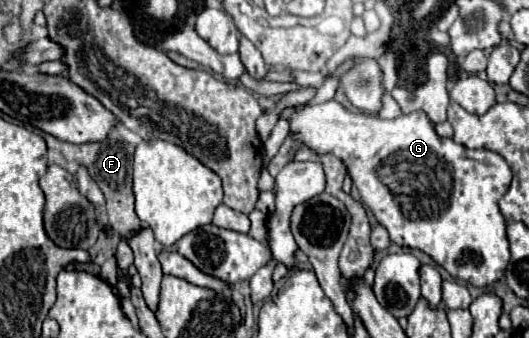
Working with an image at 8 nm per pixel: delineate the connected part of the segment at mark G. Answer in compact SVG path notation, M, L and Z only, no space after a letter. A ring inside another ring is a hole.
M332 99L322 105L284 107L280 119L290 123L290 137L294 141L318 155L332 153L344 163L348 177L360 191L362 203L374 213L376 221L388 229L392 243L424 251L452 277L480 289L504 277L510 251L506 221L498 209L498 201L510 187L512 171L502 155L488 149L468 149L452 139L438 137L424 111L402 113L396 119L380 119L378 115L350 111Z

